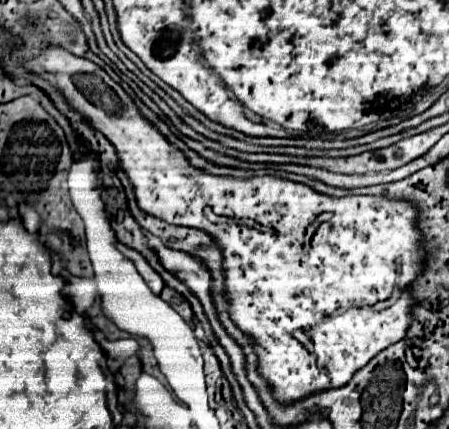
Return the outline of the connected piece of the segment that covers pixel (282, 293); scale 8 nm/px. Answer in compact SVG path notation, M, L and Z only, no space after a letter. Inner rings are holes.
M50 44L38 56L26 60L24 68L58 88L66 102L80 112L94 130L102 132L114 144L120 168L134 186L140 210L168 224L198 228L214 236L214 242L218 242L218 248L222 250L224 294L230 304L228 314L236 328L252 340L258 356L258 374L264 376L276 402L288 406L310 394L346 386L356 370L370 362L374 354L406 336L412 322L412 308L416 304L410 288L426 268L428 260L428 250L422 246L424 236L416 226L418 210L412 202L386 196L330 198L304 184L274 176L238 180L204 174L190 166L184 154L138 114L124 90L94 62ZM80 74L100 76L118 94L122 102L120 114L108 114L90 104L74 84L74 76ZM294 330L302 330L310 336L312 352L292 336Z

